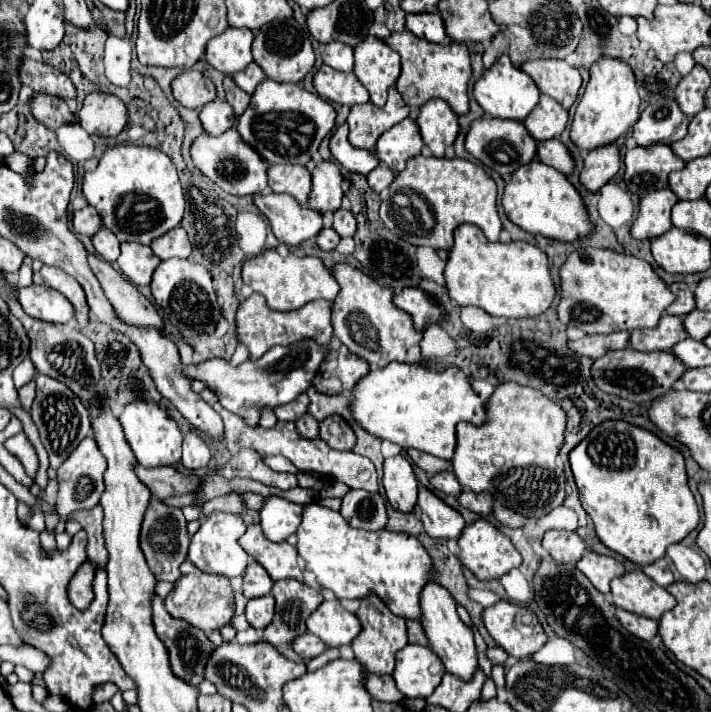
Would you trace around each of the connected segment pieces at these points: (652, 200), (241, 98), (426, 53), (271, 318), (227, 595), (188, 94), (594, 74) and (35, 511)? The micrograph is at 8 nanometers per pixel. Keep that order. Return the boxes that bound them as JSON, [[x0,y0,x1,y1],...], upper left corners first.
[[631,189,677,239],[223,75,251,117],[385,31,471,115],[235,293,333,359],[165,561,235,631],[173,71,217,109],[571,57,639,151],[26,507,45,533]]

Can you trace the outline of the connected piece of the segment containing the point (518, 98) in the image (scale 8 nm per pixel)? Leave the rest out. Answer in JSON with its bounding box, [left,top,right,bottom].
[473,55,541,121]

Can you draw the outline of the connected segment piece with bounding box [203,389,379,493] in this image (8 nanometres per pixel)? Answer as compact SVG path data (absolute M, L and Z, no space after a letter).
M205 389L203 395L207 395L211 407L221 415L223 419L223 425L225 425L225 443L223 447L229 451L229 453L237 453L239 449L243 447L251 447L255 449L259 455L283 455L287 457L299 471L317 471L321 475L327 475L335 481L343 481L345 485L349 485L351 489L365 489L365 491L377 491L379 485L377 485L377 473L375 473L375 467L373 463L363 457L363 455L357 455L355 451L337 451L333 447L329 447L323 439L301 439L301 435L297 433L295 429L295 423L289 423L289 421L277 421L275 427L271 429L263 429L263 427L249 427L241 415L233 415L231 411L225 411L225 407L221 407L219 399L209 391Z

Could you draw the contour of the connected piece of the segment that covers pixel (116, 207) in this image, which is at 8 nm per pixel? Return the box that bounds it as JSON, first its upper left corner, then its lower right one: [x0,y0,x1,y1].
[83,143,185,245]

